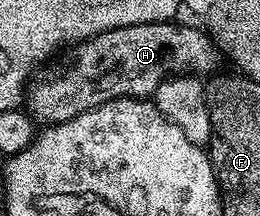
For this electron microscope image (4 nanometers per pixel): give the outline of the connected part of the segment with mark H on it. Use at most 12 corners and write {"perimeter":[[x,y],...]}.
{"perimeter":[[202,27],[105,30],[75,68],[32,83],[36,125],[110,100],[154,97],[172,76],[221,61]]}

